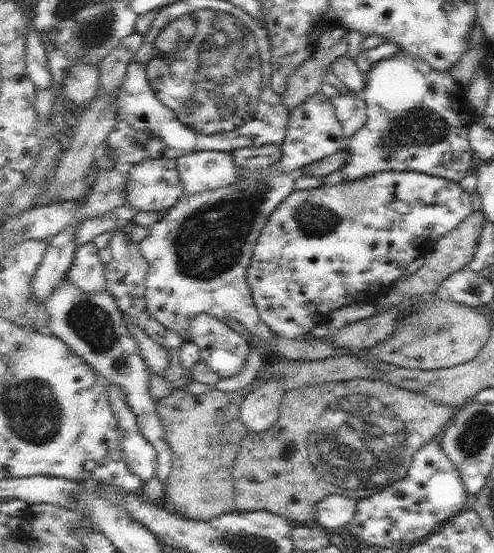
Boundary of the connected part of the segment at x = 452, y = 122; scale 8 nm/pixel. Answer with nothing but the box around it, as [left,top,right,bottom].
[342,50,478,183]

